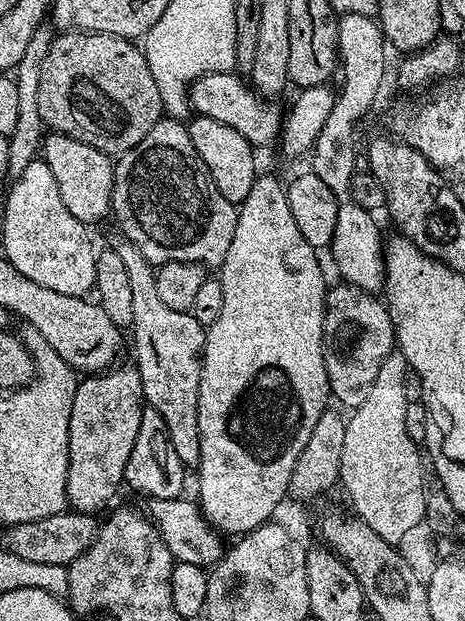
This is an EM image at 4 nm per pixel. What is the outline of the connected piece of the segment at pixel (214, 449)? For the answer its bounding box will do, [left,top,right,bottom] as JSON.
[197,173,329,536]

